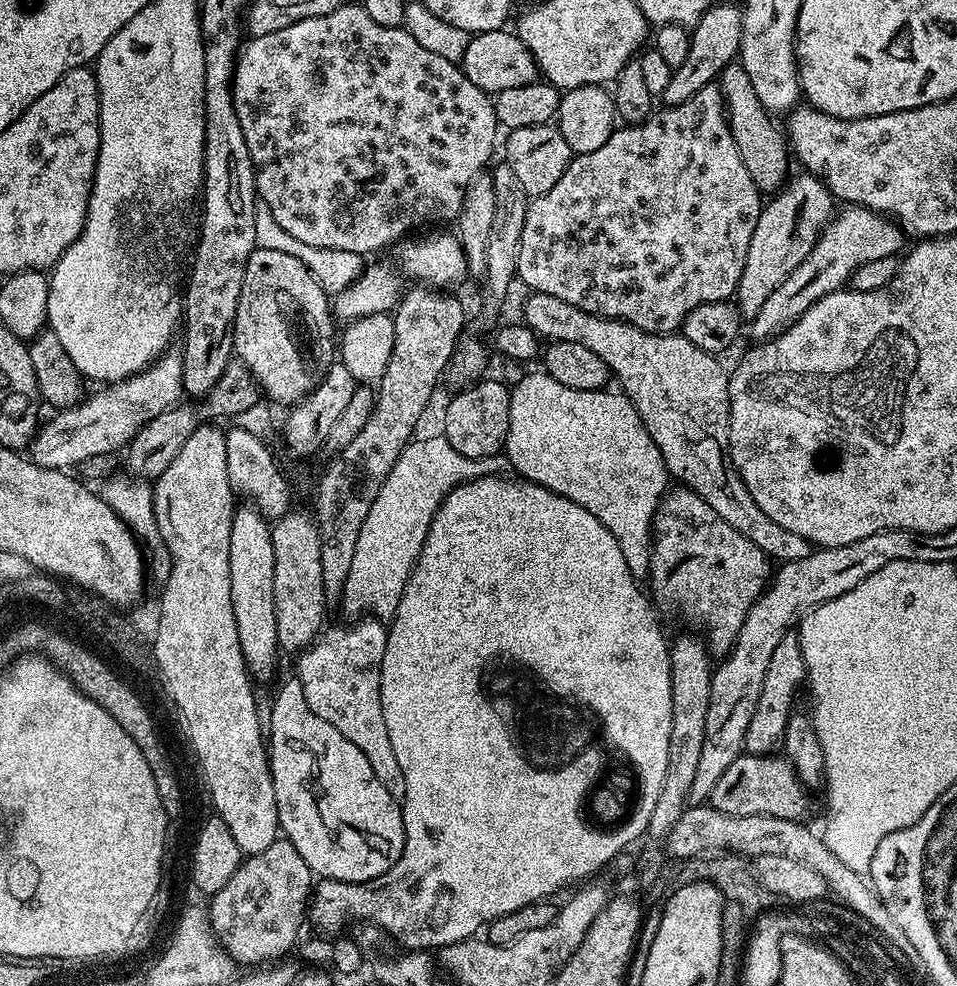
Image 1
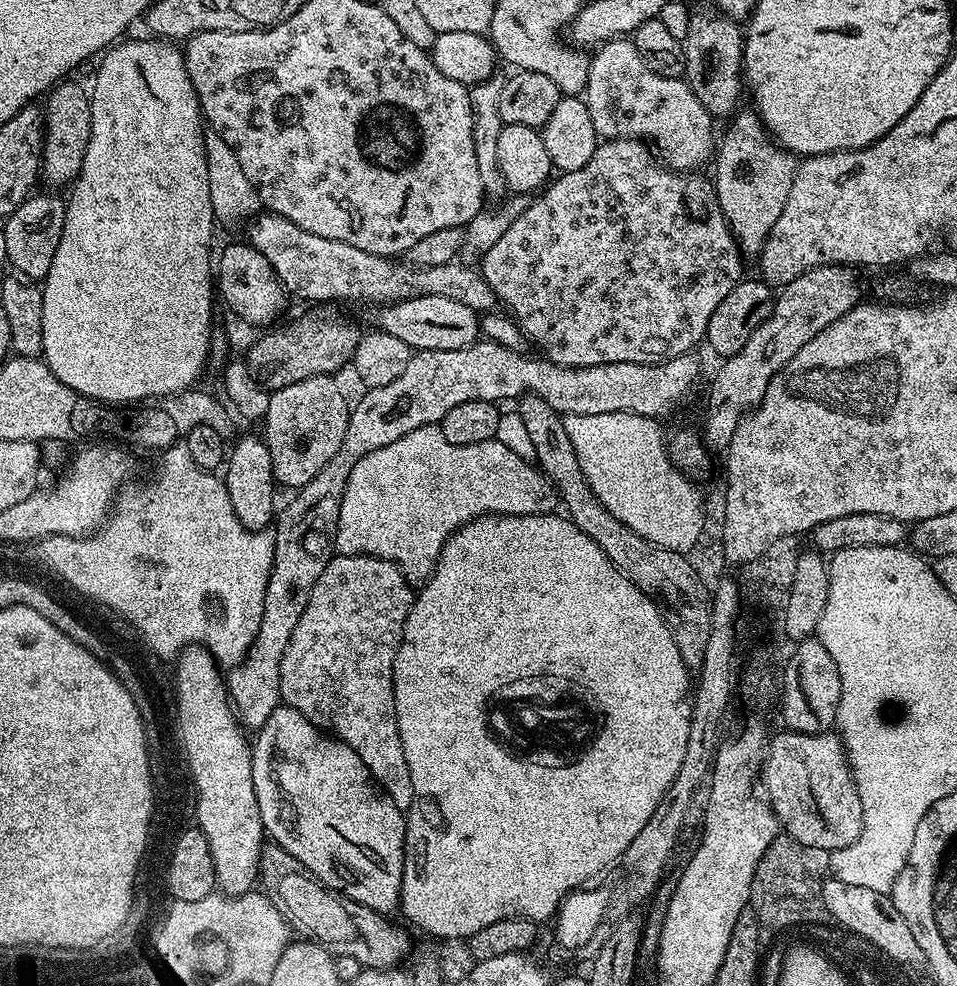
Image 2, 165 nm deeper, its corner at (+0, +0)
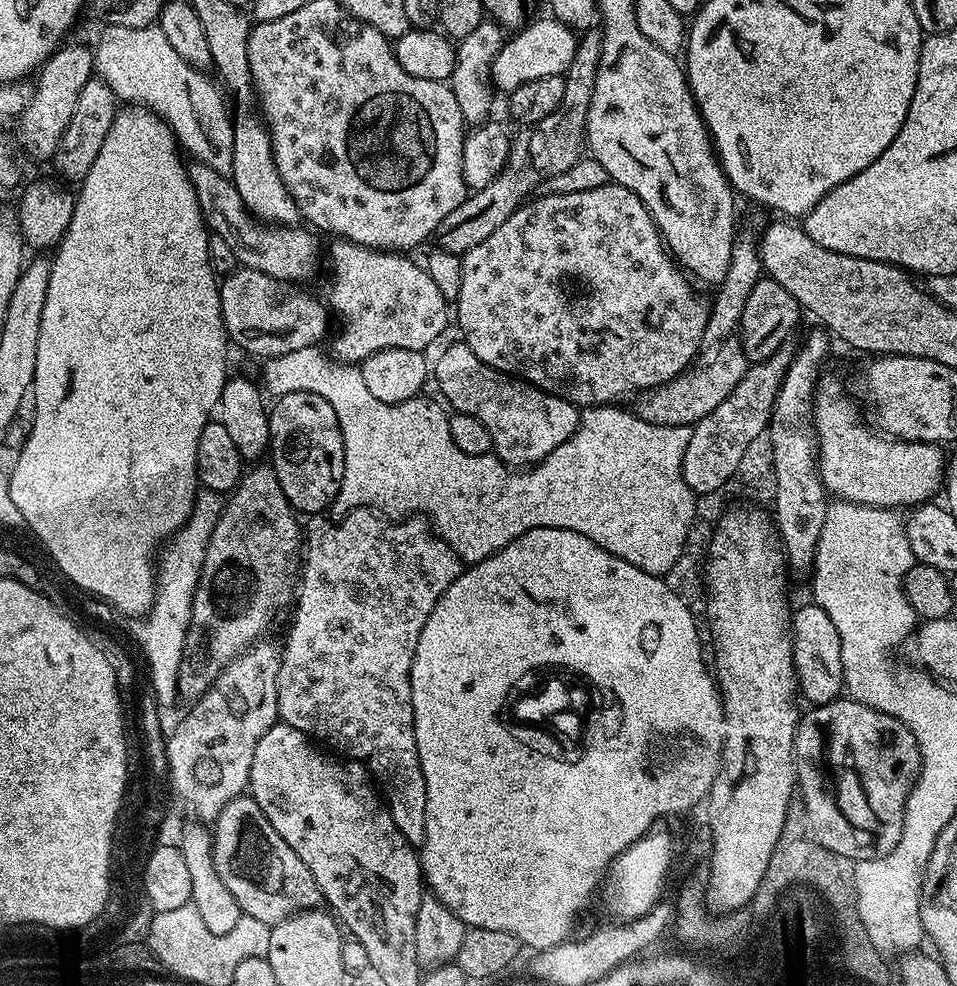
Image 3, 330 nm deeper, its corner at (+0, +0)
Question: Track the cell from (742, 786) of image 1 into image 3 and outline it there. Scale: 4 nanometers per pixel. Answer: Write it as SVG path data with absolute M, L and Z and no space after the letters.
M837 698L825 704L809 707L807 710L809 712L805 711L796 724L794 754L796 755L798 796L809 809L807 827L810 829L811 835L826 850L832 851L834 855L843 856L851 862L873 860L890 854L894 850L894 846L898 846L898 842L902 838L904 807L908 801L908 795L912 793L912 786L916 783L916 777L920 775L920 747L914 738L914 734L910 734L910 730L898 718L894 718L885 712L874 710L870 706L851 698Z

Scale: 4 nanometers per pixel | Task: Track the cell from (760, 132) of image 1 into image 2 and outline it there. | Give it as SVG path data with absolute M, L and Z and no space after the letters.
M715 7L695 8L690 11L690 30L684 41L684 53L686 54L686 70L683 79L687 80L689 86L694 90L698 102L706 106L706 110L713 118L731 117L737 111L736 103L740 100L740 91L745 91L744 83L744 37L742 28L737 21L728 19Z

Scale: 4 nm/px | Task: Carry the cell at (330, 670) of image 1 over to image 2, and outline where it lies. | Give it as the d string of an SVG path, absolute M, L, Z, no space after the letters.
M333 555L332 561L322 574L318 574L318 582L308 595L306 610L302 610L302 618L298 618L298 626L294 626L294 634L290 634L290 644L286 646L286 654L282 654L280 667L280 698L287 707L296 708L311 724L321 730L327 730L335 739L343 740L366 762L372 779L383 788L385 794L398 806L398 810L407 813L408 807L414 802L414 785L410 783L410 766L406 766L406 754L402 750L402 738L398 734L398 718L394 710L394 658L398 654L398 646L402 642L402 634L406 626L406 618L412 609L414 599L413 585L402 574L396 564L377 556L341 556Z

